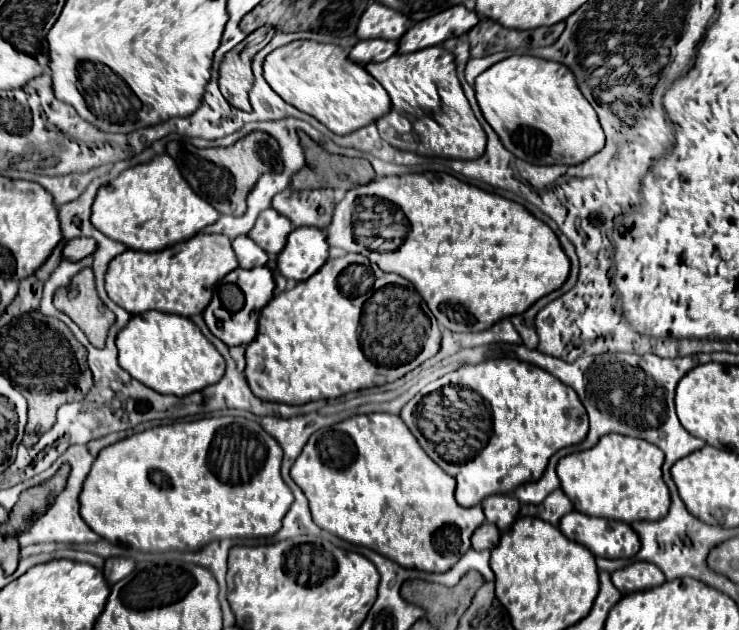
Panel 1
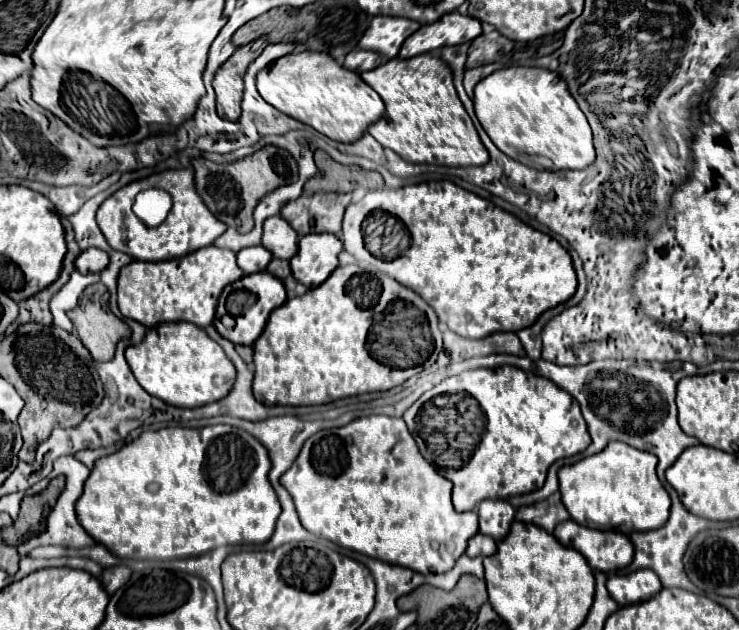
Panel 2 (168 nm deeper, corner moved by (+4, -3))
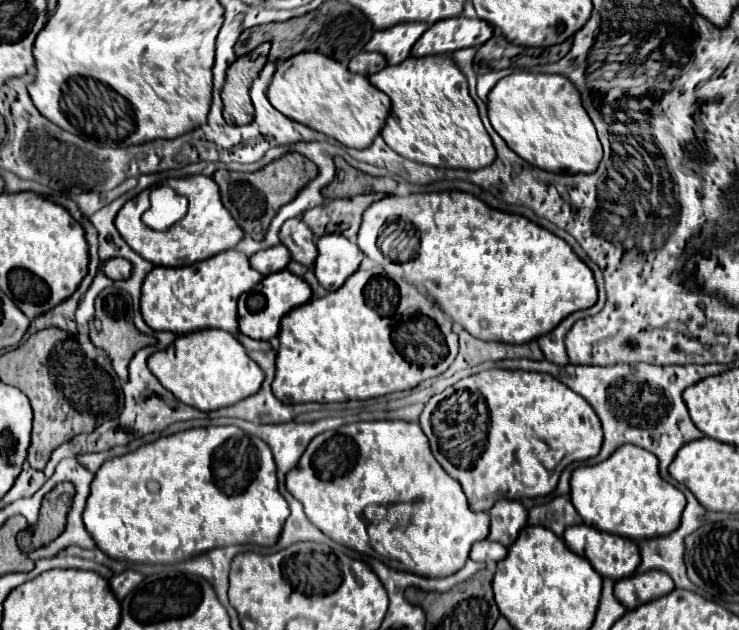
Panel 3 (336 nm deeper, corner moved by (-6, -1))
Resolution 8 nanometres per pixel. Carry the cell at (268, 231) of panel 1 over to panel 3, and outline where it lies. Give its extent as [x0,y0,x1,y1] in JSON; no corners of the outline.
[281,219,317,267]

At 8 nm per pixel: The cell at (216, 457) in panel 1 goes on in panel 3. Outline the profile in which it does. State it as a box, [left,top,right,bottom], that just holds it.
[83,425,289,565]

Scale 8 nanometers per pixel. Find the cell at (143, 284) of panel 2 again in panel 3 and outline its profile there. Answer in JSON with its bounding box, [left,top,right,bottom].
[141,249,263,335]

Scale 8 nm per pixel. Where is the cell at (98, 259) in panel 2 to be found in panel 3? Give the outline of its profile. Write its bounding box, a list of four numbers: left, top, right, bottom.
[103,257,131,281]

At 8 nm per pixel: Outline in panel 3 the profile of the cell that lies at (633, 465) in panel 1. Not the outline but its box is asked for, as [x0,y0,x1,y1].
[571,445,685,541]

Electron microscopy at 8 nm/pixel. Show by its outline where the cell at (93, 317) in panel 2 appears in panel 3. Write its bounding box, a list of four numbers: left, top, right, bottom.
[89,287,157,381]

